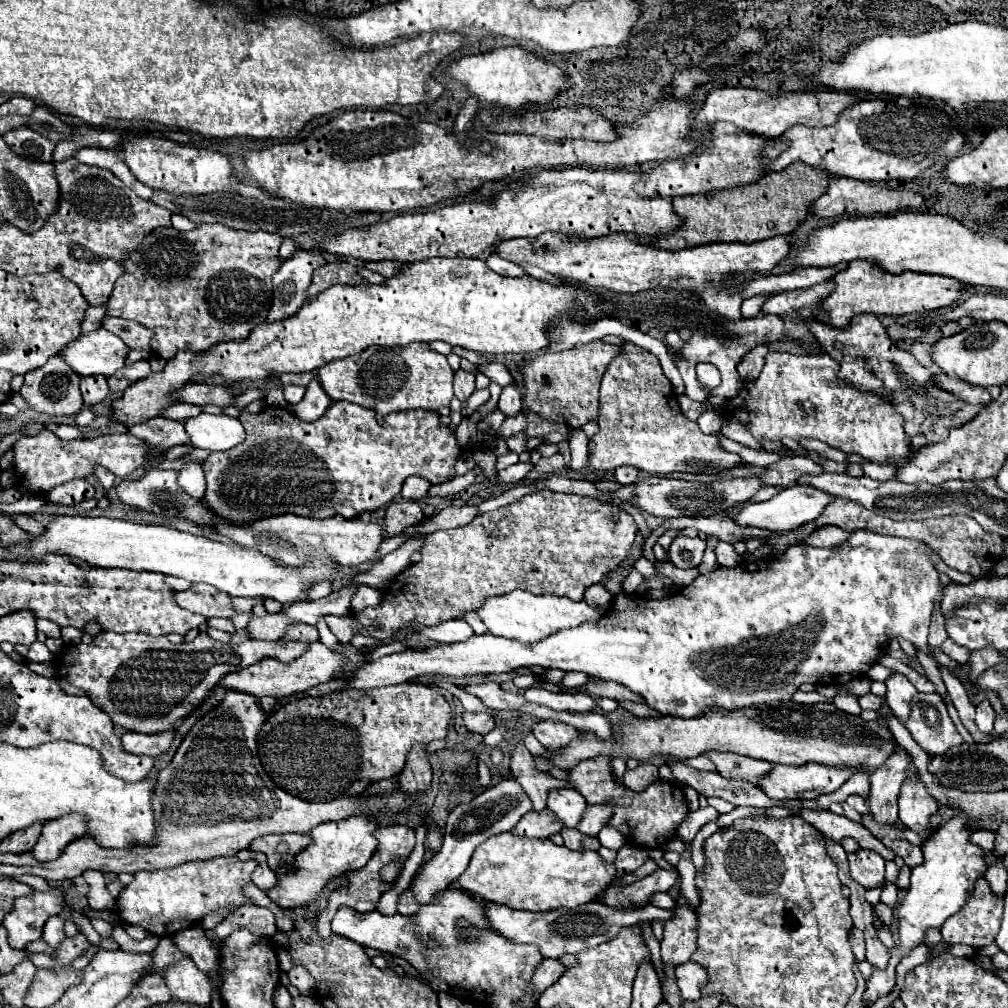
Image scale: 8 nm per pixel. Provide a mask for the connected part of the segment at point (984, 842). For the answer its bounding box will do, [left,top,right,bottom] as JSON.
[969,829,993,851]

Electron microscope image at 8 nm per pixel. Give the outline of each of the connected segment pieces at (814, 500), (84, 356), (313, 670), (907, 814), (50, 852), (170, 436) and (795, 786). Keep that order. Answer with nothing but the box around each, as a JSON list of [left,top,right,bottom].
[[733,485,833,531],[59,327,129,375],[219,641,347,697],[898,783,939,835],[31,815,85,861],[129,417,189,455],[759,763,851,799]]

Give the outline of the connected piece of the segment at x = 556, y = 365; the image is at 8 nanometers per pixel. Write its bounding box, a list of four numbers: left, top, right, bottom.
[515,341,617,429]

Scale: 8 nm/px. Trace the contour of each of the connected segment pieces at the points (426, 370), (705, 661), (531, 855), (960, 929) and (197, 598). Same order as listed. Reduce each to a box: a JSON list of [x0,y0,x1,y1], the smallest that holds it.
[[317,343,453,417],[349,531,943,719],[457,833,615,911],[941,877,1003,947],[173,583,235,619]]

